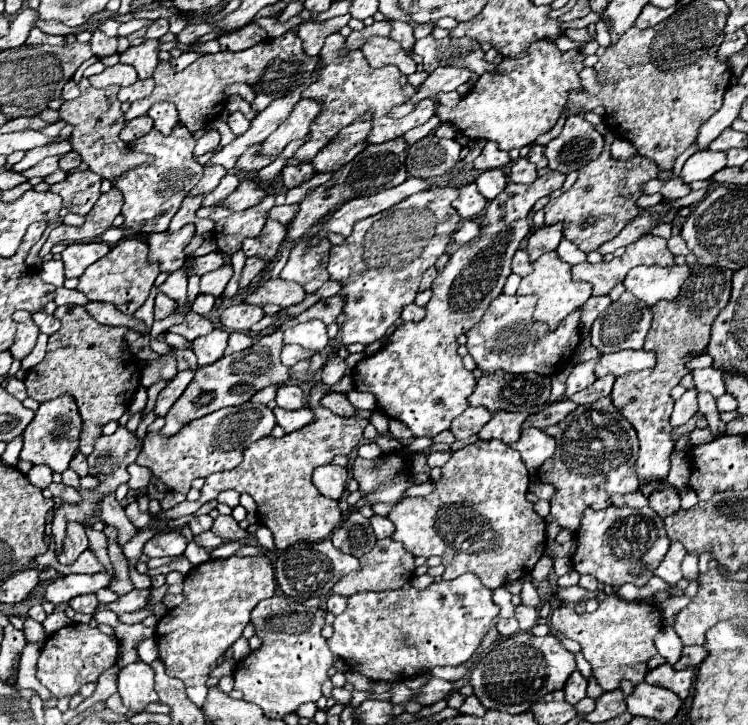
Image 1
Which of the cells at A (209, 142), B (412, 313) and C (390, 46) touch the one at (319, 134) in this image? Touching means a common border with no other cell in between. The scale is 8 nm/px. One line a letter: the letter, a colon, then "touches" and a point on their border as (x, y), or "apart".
A: apart
B: apart
C: touches (383, 66)

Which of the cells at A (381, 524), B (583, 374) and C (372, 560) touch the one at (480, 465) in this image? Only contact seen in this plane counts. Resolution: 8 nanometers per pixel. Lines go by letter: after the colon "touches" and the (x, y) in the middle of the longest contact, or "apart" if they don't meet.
A: touches (393, 525)
B: apart
C: touches (403, 546)

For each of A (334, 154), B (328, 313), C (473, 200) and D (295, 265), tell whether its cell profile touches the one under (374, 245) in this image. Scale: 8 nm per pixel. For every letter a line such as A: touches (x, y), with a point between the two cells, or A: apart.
A: apart
B: touches (345, 301)
C: touches (454, 207)
D: touches (327, 263)

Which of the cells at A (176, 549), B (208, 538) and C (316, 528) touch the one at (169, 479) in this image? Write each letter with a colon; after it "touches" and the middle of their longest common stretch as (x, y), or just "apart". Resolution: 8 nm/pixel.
A: apart
B: apart
C: touches (242, 457)

